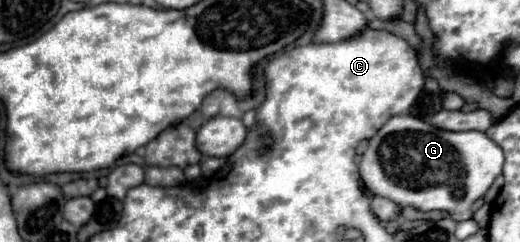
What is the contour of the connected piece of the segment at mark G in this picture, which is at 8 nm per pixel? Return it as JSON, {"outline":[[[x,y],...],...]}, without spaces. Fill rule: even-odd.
{"outline":[[[400,114],[390,118],[382,130],[374,138],[370,138],[366,152],[360,160],[360,178],[364,180],[364,186],[374,194],[382,198],[390,198],[398,206],[414,206],[418,210],[446,210],[454,220],[468,220],[472,216],[470,206],[474,200],[484,198],[488,188],[494,184],[494,180],[502,174],[504,166],[504,152],[502,148],[488,138],[486,132],[480,130],[466,130],[466,132],[448,132],[438,130],[436,126],[412,116],[412,114]]]}

